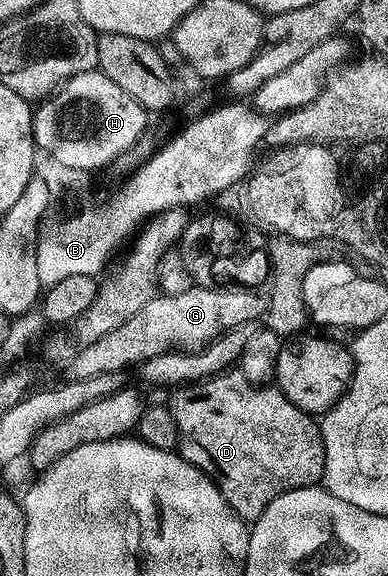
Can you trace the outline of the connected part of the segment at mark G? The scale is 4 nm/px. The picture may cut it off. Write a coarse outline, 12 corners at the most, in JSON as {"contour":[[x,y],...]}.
{"contour":[[250,287],[158,294],[71,360],[76,378],[200,349],[253,325]]}

